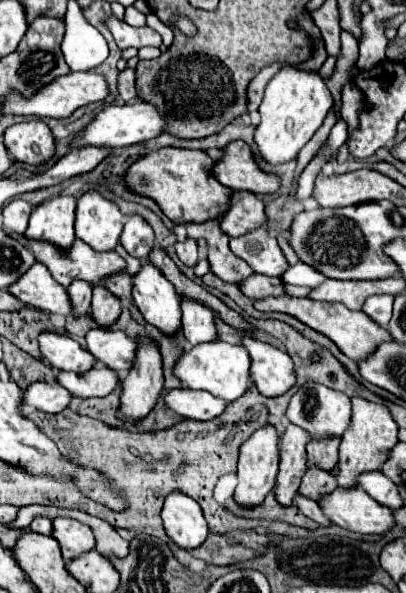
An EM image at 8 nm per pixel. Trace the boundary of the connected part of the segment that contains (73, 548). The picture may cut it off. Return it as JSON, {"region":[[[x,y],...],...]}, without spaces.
{"region":[[[56,517],[52,523],[54,523],[54,537],[62,547],[64,561],[72,561],[82,553],[96,549],[94,531],[88,525],[76,519],[64,519],[64,517]]]}

